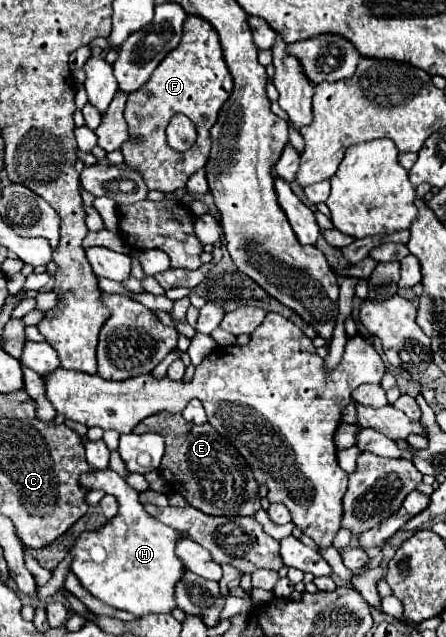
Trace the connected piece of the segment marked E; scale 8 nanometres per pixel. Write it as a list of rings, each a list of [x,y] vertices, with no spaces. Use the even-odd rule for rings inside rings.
[[[158,412],[144,418],[134,428],[134,432],[158,432],[164,436],[166,452],[160,464],[160,472],[172,492],[182,494],[190,506],[210,516],[254,516],[262,508],[258,494],[260,484],[252,476],[246,460],[210,424],[196,426],[192,422],[186,422],[180,414]]]

